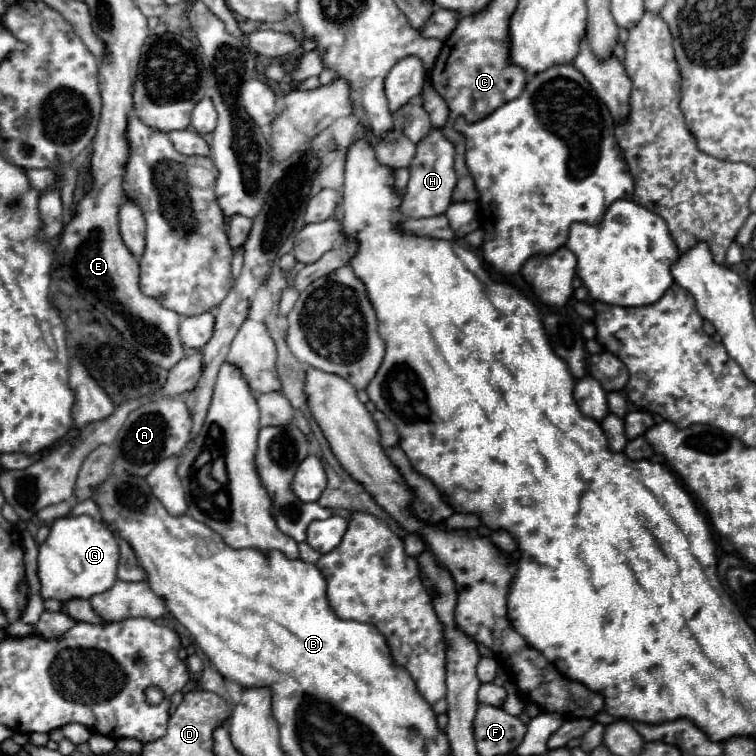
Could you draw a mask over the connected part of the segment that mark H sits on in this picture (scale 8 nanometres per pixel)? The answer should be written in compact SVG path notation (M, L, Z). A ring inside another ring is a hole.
M433 128L421 142L417 142L415 158L409 164L409 182L401 196L399 212L405 218L429 218L443 214L451 204L451 194L455 190L457 174L453 170L455 148L453 144L441 134L441 130Z

